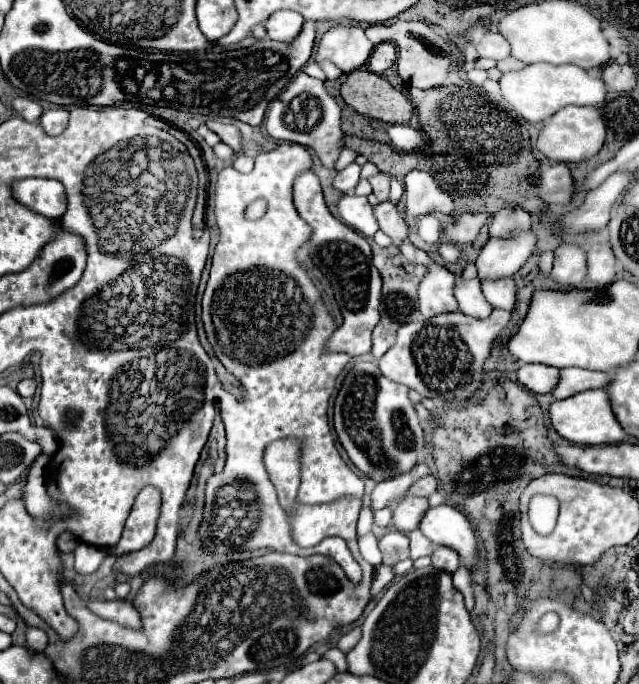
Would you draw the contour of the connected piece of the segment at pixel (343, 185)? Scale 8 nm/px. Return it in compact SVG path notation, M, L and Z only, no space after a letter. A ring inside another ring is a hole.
M350 164L342 172L336 174L334 188L340 190L340 192L344 192L344 194L352 194L354 188L356 188L356 184L358 184L358 180L360 180L360 166L358 164Z

